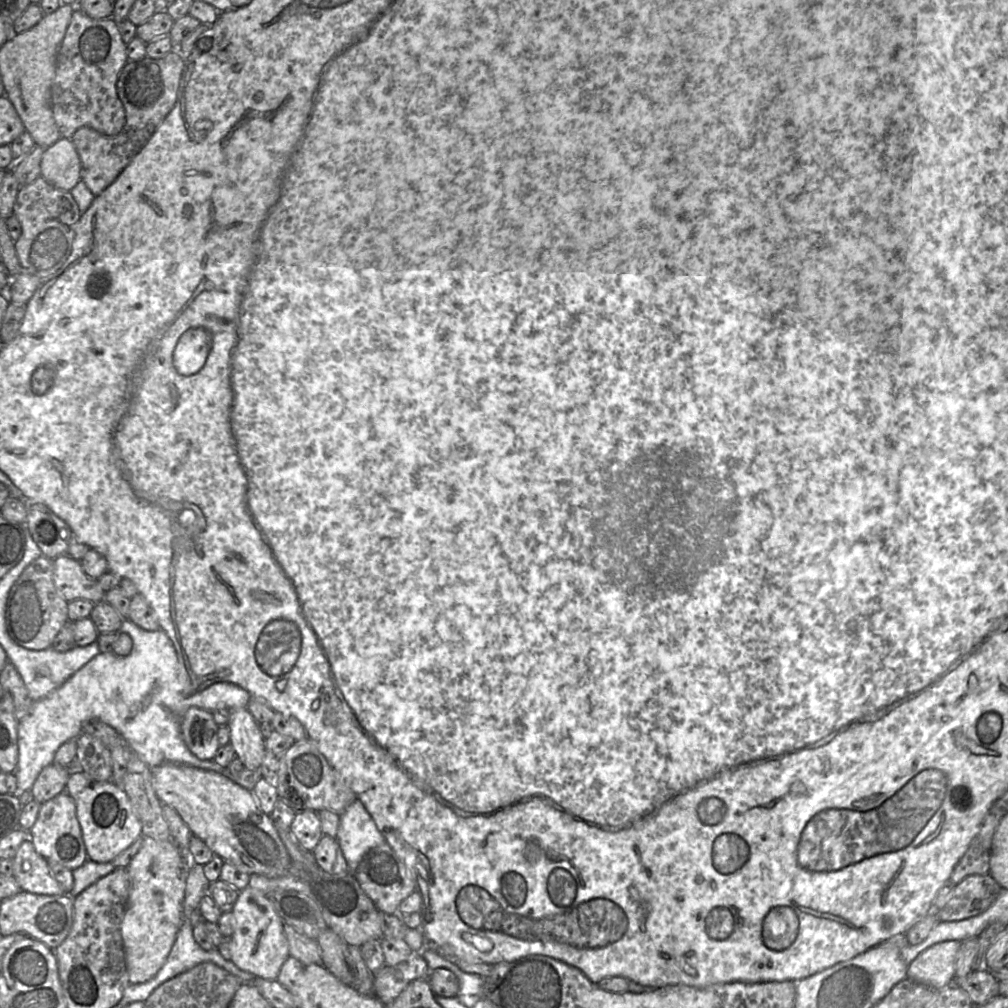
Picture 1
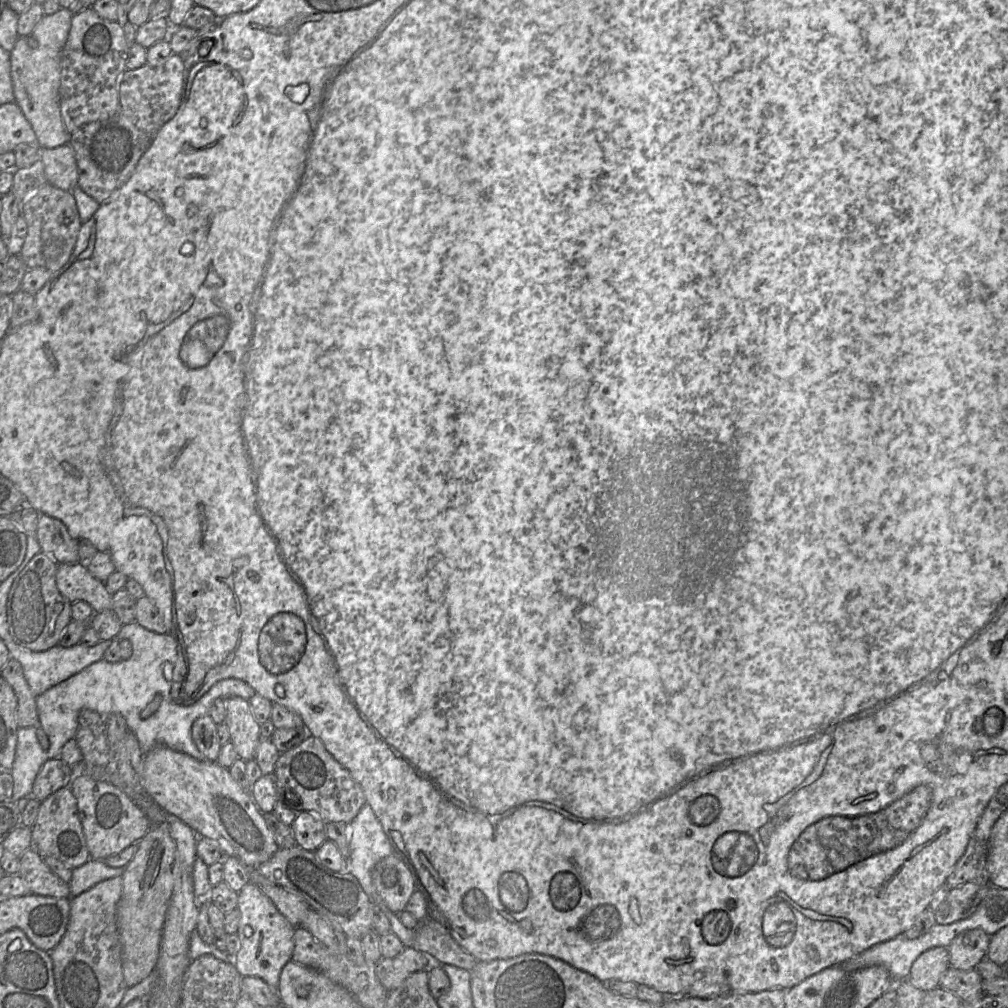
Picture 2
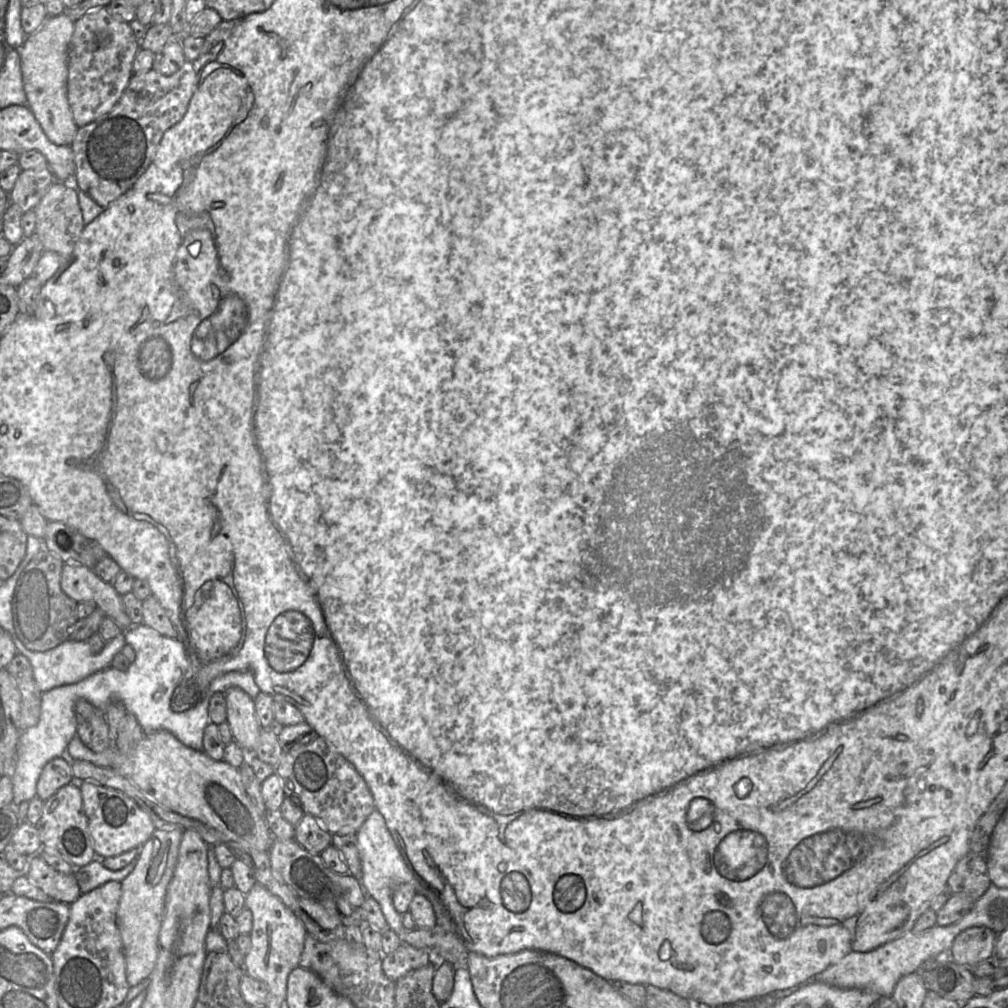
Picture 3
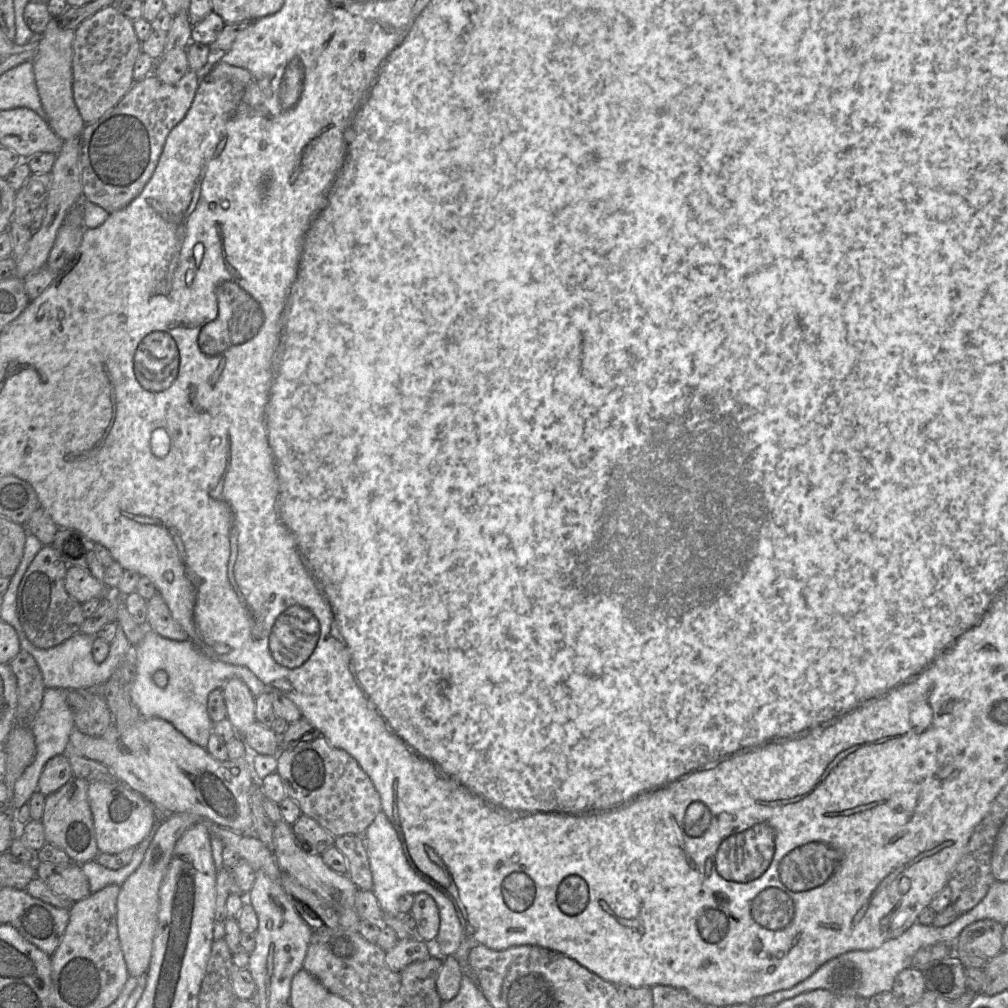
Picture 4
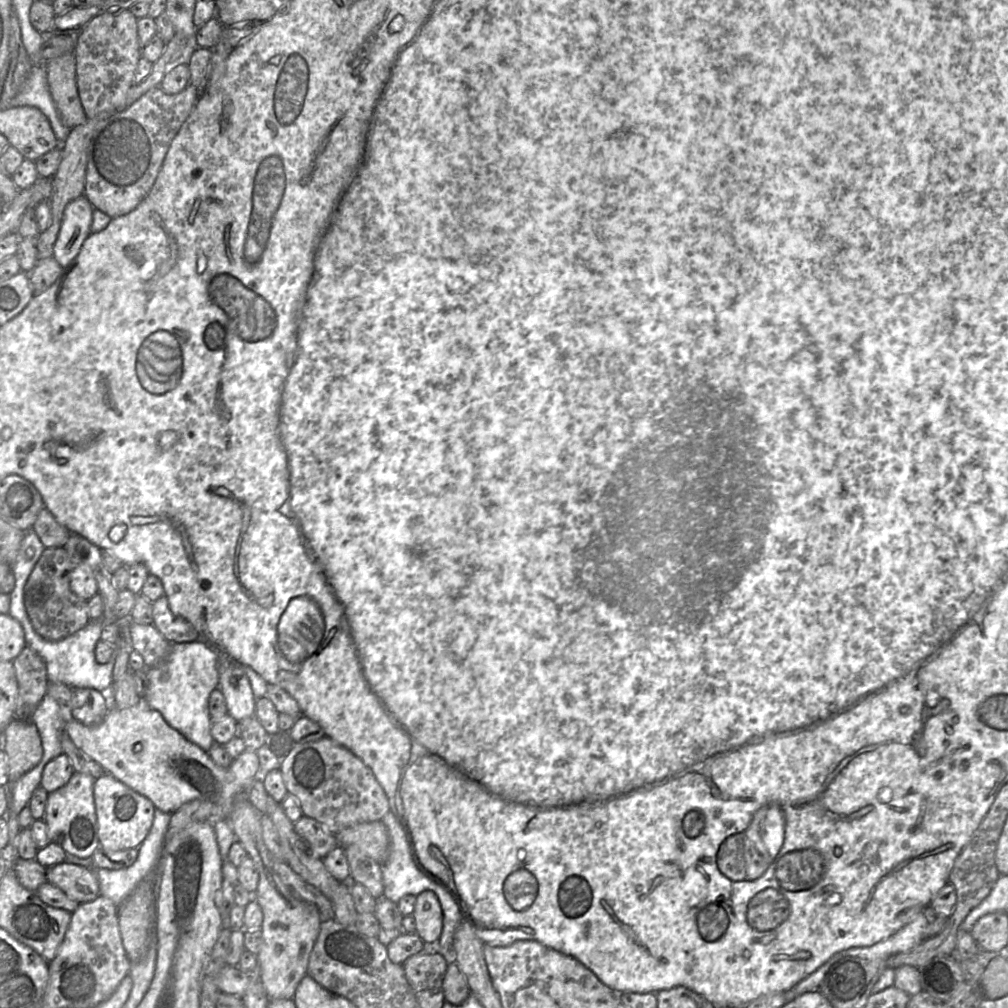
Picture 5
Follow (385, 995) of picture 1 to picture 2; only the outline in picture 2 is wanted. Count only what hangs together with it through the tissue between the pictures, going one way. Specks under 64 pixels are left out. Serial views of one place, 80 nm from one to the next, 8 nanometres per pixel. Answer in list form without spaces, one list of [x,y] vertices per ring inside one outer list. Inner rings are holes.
[[[405,947],[394,958],[382,958],[376,966],[377,978],[383,987],[391,992],[400,987],[413,973],[425,970],[427,957],[413,947]]]

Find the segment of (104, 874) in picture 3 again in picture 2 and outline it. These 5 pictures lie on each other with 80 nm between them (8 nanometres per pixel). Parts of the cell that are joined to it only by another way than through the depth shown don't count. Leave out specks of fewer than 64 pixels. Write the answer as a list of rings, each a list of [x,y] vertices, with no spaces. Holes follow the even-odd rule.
[[[90,858],[83,865],[72,869],[69,882],[70,895],[75,897],[97,883],[116,876],[122,876],[125,866],[110,867],[105,861]]]

